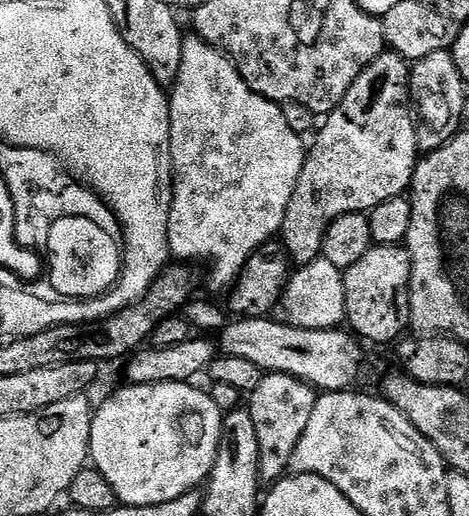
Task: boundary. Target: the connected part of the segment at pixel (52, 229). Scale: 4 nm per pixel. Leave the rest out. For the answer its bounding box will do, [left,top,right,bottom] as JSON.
[33,191,121,300]

